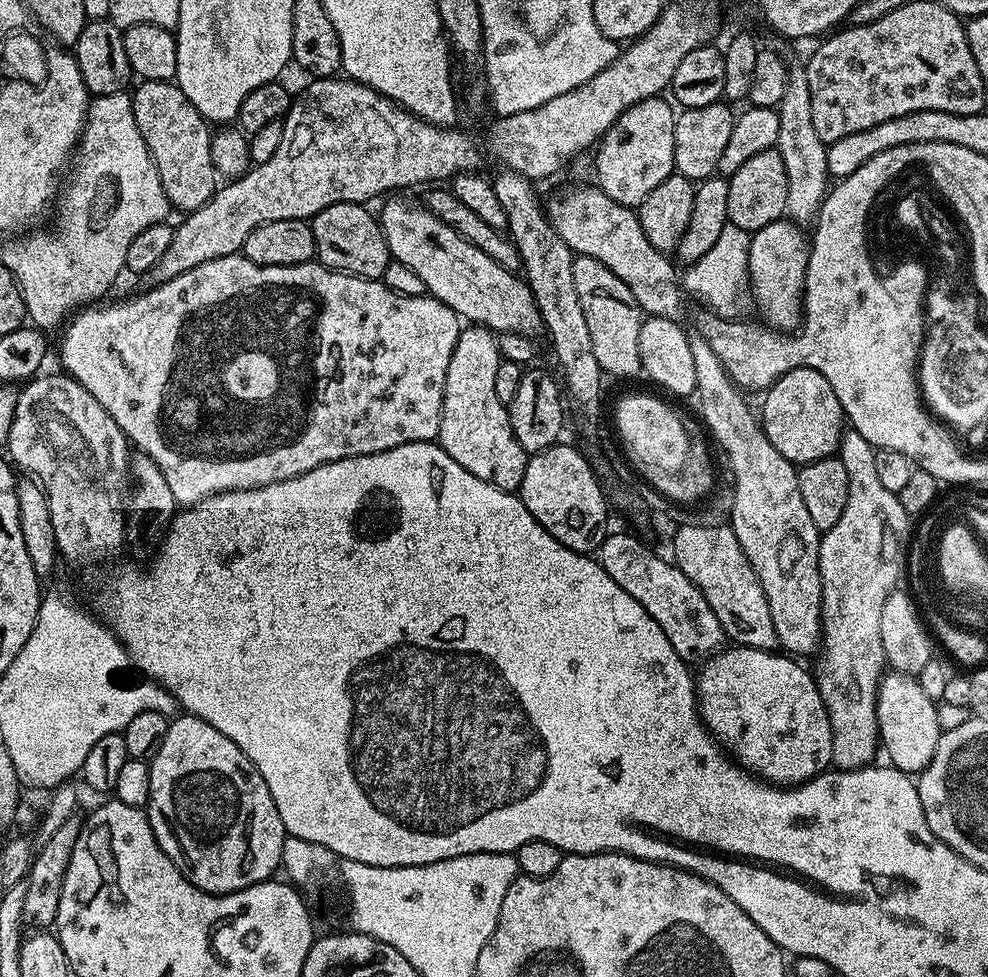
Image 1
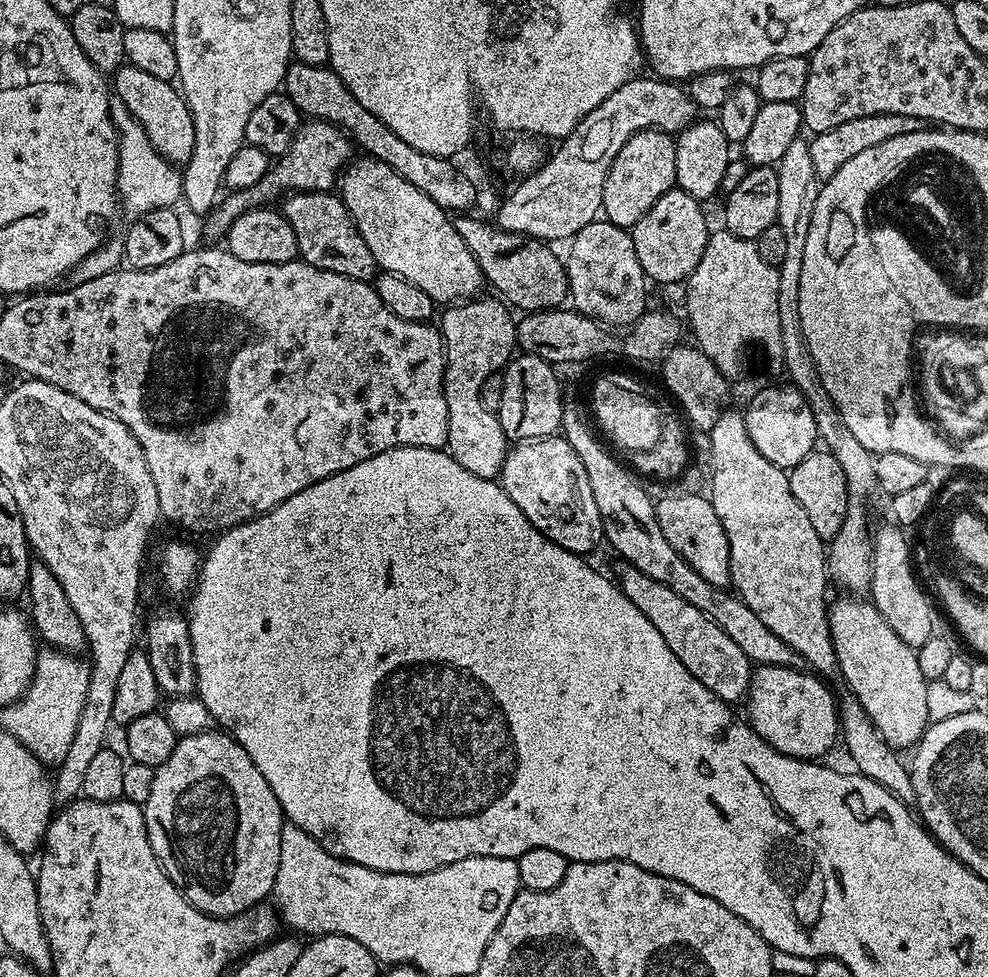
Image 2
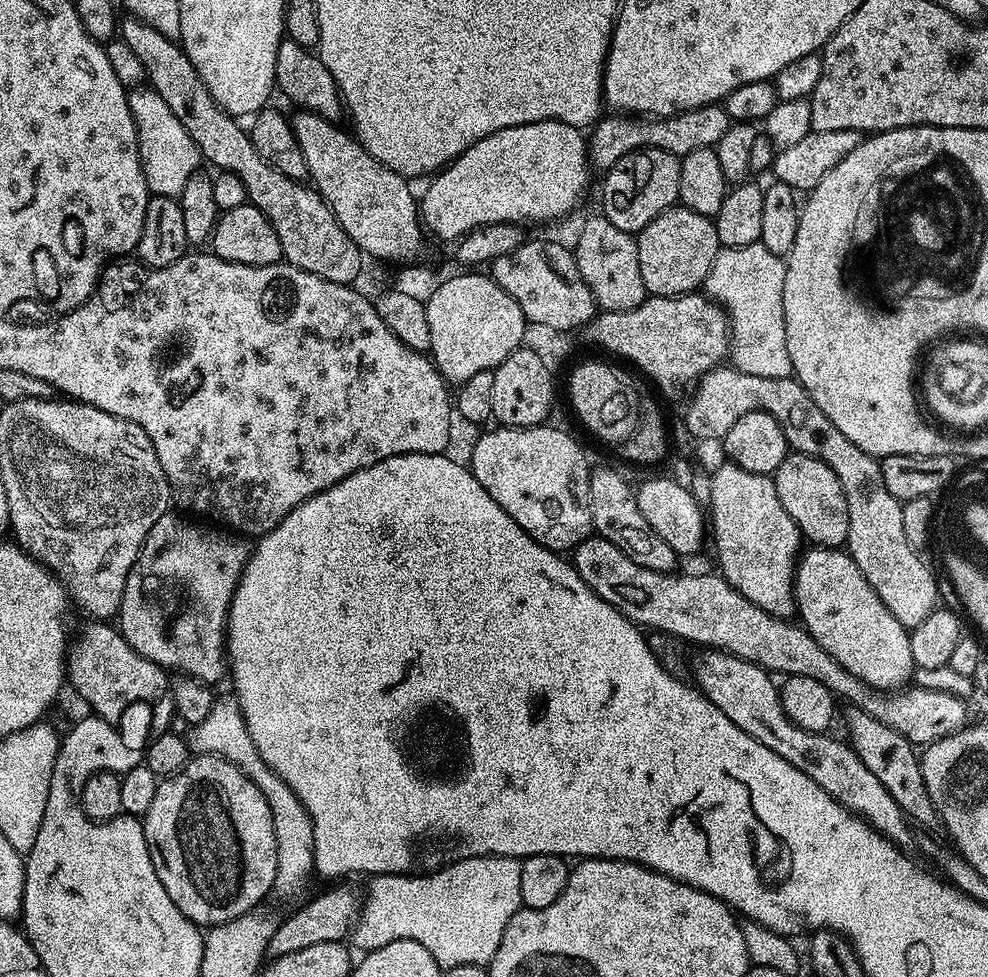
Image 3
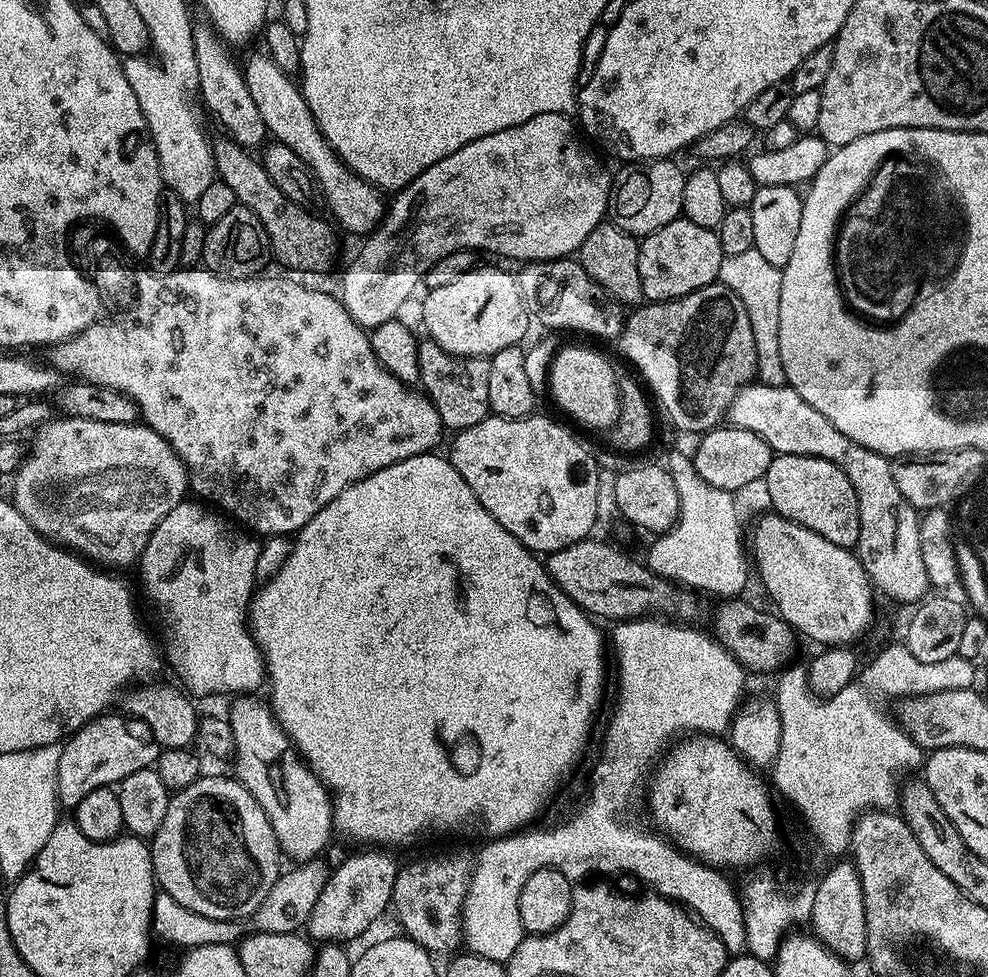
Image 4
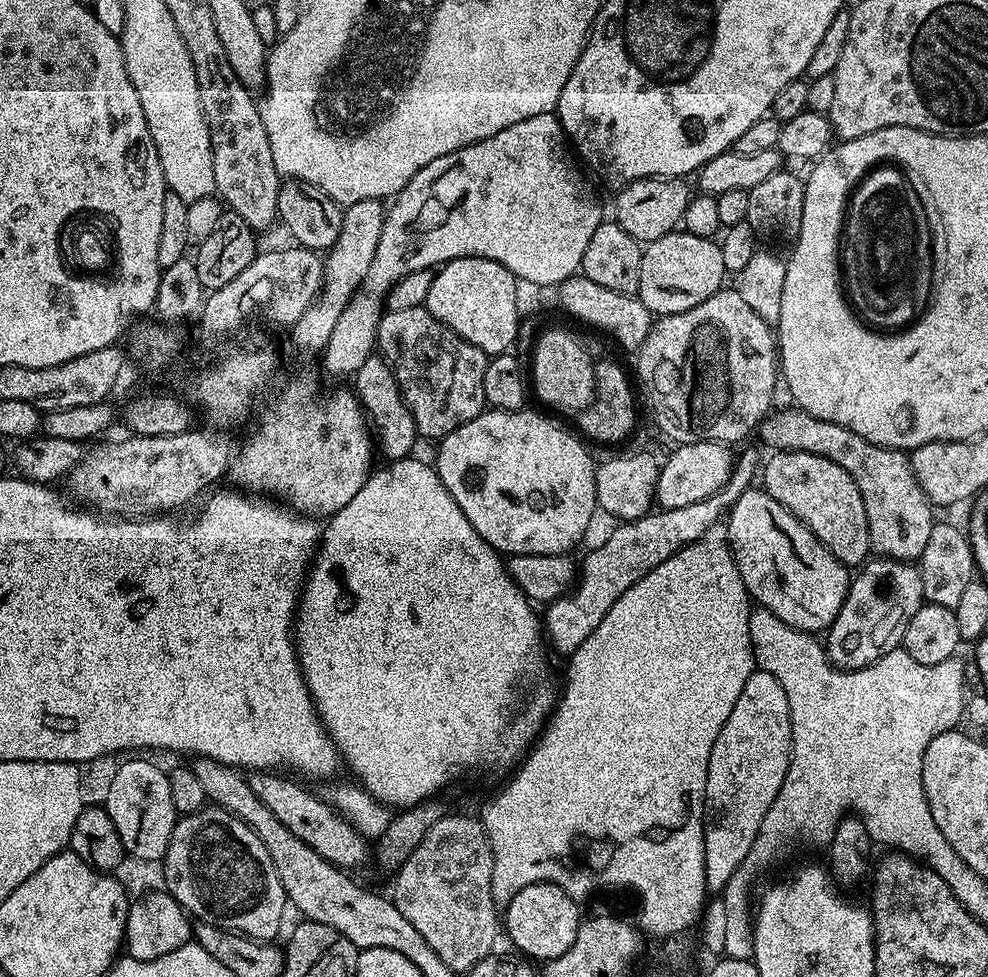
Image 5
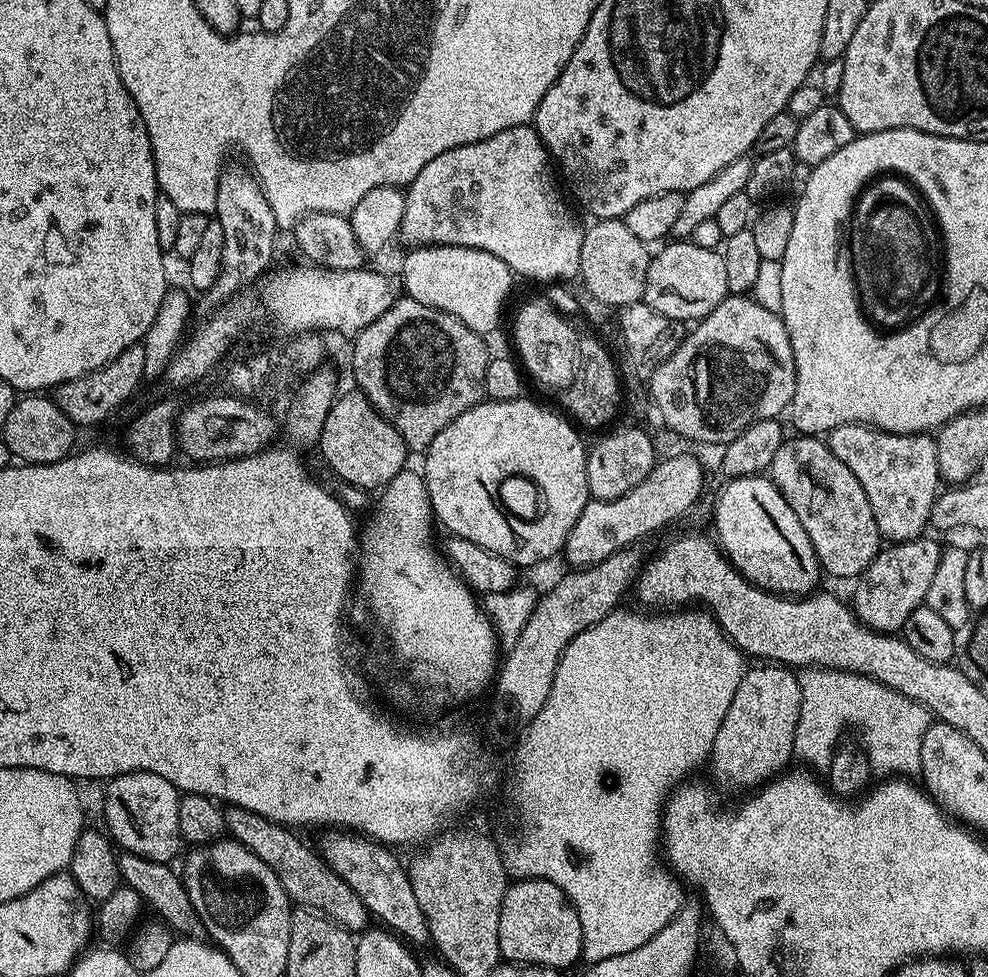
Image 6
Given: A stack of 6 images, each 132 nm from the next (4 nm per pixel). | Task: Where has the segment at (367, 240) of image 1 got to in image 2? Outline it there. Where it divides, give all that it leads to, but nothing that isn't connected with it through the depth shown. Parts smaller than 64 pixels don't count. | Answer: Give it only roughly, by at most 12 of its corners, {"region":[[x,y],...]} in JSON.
{"region":[[335,191],[292,192],[282,211],[305,264],[371,281],[366,238]]}

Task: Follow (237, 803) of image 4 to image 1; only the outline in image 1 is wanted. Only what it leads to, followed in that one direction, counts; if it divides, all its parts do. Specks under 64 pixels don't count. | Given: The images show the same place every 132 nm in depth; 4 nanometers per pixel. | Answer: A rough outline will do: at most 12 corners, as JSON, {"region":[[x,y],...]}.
{"region":[[177,715],[148,769],[164,856],[221,896],[277,875],[262,774]]}

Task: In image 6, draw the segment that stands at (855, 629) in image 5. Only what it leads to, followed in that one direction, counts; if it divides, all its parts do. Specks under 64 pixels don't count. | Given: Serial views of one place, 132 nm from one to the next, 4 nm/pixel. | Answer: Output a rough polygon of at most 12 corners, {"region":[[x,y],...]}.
{"region":[[942,544],[885,547],[855,581],[850,607],[899,633],[924,604]]}

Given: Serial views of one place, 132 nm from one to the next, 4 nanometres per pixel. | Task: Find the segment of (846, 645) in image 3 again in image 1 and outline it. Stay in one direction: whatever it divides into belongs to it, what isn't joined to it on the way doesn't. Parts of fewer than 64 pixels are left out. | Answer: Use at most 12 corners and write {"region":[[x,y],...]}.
{"region":[[889,671],[876,717],[882,752],[919,774],[938,750],[937,701]]}

